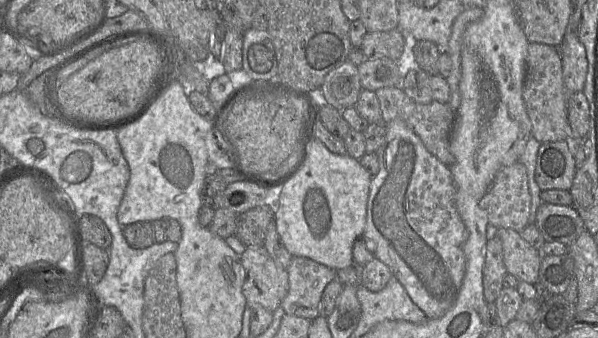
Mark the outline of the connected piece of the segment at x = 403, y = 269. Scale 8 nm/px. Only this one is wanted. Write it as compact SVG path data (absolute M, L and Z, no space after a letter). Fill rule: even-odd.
M400 118L386 124L385 142L375 153L380 167L370 184L364 236L372 246L375 258L391 269L426 317L440 318L455 305L466 269L463 246L467 230L456 208L456 187L452 173L447 165L427 150L419 136Z

